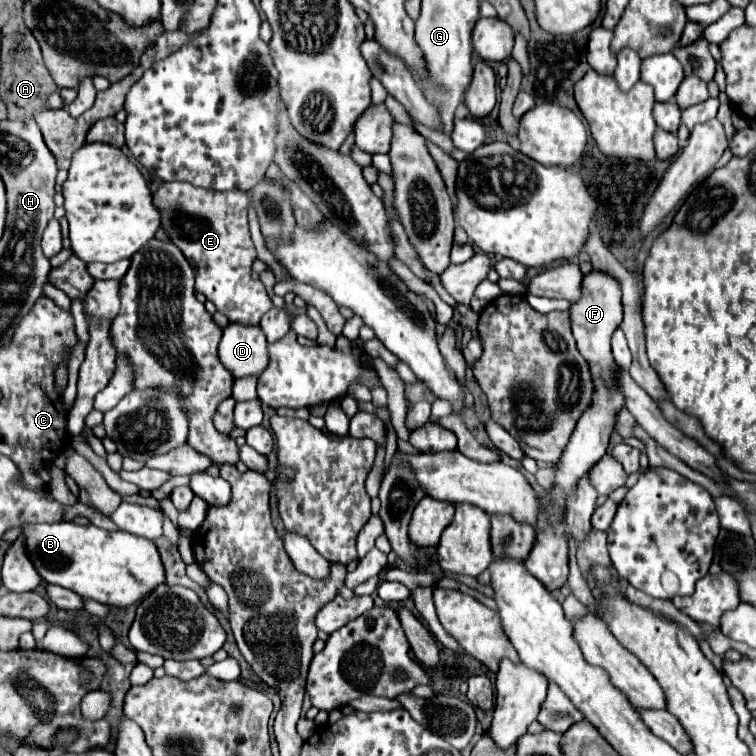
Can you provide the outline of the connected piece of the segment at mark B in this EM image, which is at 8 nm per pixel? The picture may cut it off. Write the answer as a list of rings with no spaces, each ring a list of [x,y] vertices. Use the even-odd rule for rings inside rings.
[[[24,524],[24,548],[34,562],[36,572],[48,584],[76,592],[82,598],[94,598],[102,604],[130,606],[164,582],[164,566],[154,542],[128,532],[108,532],[92,524]]]

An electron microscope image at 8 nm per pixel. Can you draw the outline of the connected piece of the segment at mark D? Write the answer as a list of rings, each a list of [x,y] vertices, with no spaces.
[[[230,322],[224,328],[218,356],[234,378],[260,376],[268,364],[266,336],[262,328]]]

